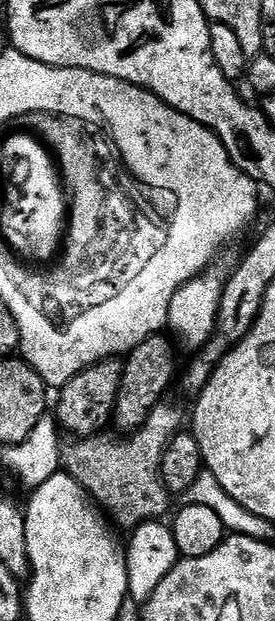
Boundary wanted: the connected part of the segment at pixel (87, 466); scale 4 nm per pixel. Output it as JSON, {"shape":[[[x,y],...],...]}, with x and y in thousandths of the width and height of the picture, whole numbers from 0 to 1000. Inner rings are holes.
{"shape":[[[607,651],[556,655],[531,681],[473,700],[305,704],[262,709],[262,717],[233,715],[222,723],[225,760],[273,771],[349,815],[422,847],[433,844],[458,855],[480,855],[531,839],[604,834],[615,795],[578,773],[585,739],[607,715],[673,691],[662,662]]]}

